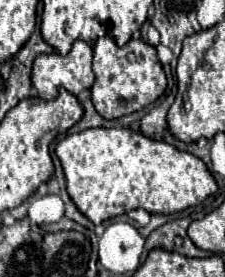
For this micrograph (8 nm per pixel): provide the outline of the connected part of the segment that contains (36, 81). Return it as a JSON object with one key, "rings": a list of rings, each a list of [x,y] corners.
{"rings":[[[75,41],[67,55],[39,55],[31,69],[31,83],[37,97],[45,101],[55,99],[61,87],[73,95],[79,95],[83,89],[91,89],[95,81],[91,59],[93,49],[85,41]]]}

